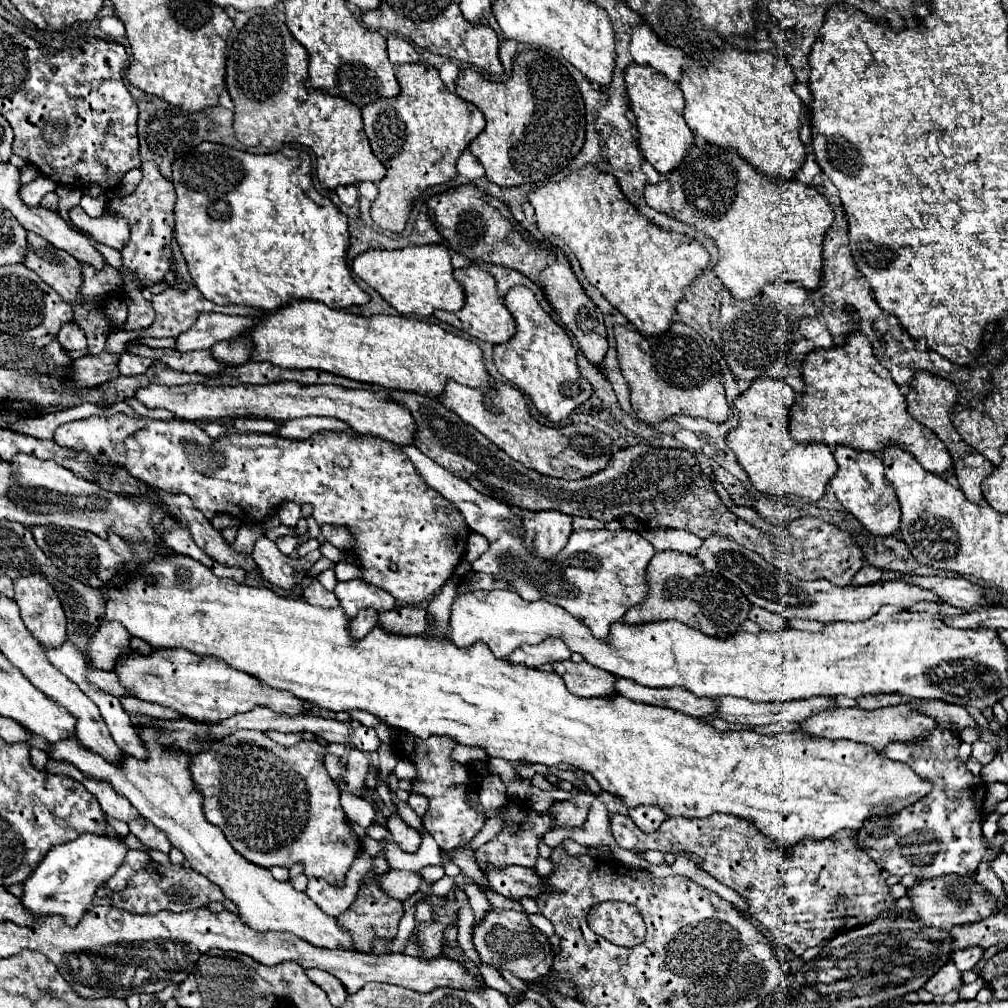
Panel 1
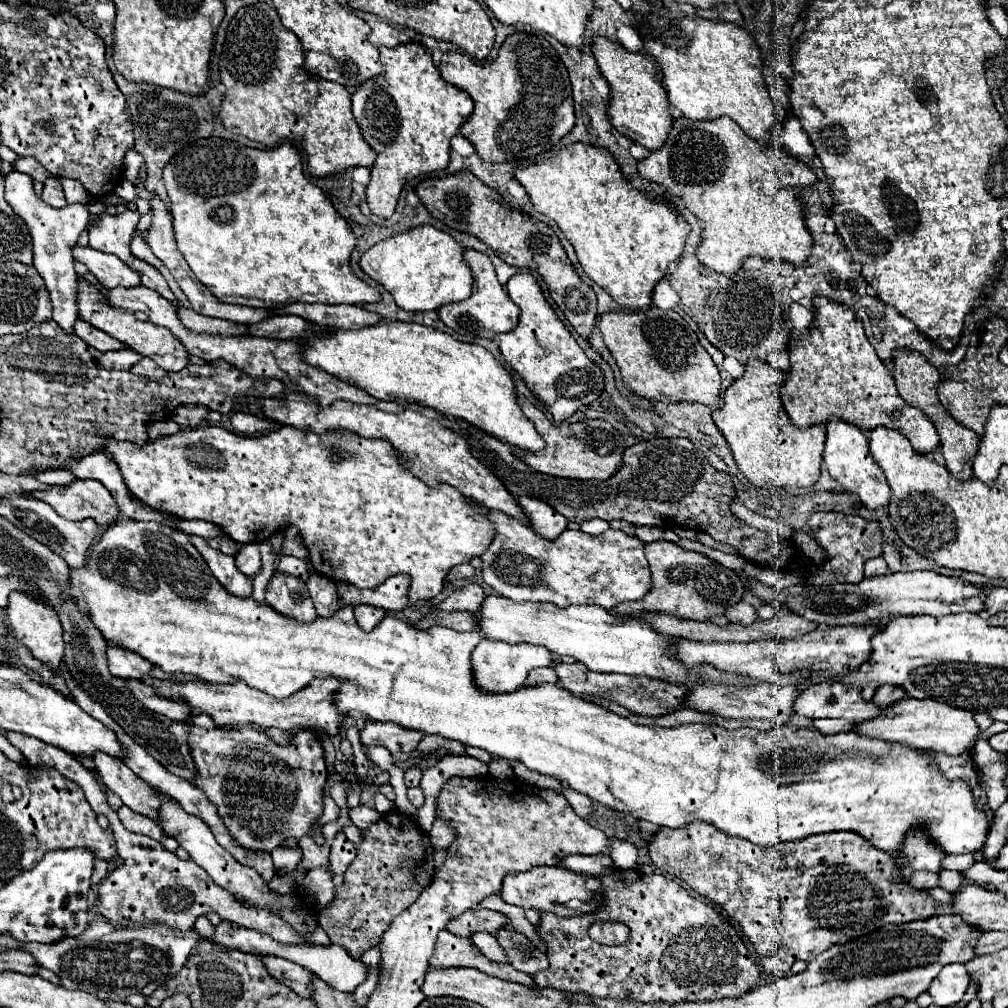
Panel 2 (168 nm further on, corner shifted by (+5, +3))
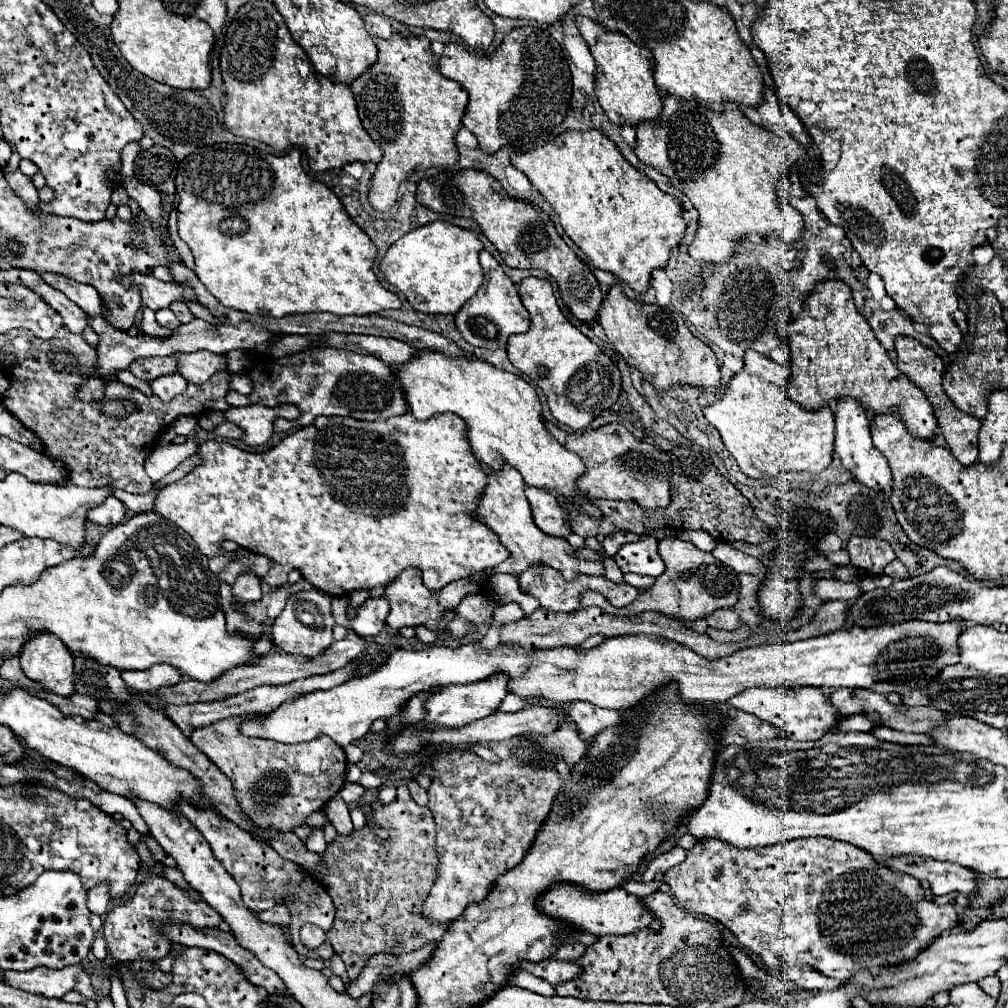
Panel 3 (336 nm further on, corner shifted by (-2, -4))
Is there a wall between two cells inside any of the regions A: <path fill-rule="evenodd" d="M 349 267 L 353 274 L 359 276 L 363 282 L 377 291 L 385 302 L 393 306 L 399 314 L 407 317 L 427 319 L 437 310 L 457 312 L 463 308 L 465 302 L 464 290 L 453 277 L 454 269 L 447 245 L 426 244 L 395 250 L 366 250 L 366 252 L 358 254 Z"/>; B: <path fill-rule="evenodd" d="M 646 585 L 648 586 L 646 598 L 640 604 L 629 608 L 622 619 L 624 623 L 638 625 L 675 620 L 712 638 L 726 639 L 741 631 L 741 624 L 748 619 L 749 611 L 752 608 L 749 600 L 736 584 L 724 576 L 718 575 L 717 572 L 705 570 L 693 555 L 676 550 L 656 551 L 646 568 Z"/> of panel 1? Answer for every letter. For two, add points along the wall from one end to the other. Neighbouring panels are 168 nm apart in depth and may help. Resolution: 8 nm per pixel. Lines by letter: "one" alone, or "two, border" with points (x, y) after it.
A: one
B: one

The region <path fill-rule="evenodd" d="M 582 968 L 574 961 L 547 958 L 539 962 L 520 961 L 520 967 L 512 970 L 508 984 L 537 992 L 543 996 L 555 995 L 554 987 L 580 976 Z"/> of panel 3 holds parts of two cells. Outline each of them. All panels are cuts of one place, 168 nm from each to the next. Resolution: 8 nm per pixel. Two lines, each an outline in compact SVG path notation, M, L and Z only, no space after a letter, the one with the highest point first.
M552 957L539 962L520 961L520 967L554 987L567 980L575 979L576 976L580 976L582 971L582 968L574 961L568 962Z
M521 967L512 970L511 974L508 976L508 984L517 985L521 988L531 990L531 992L537 992L537 994L543 996L555 995L554 986L551 986L551 984L534 974L522 970Z

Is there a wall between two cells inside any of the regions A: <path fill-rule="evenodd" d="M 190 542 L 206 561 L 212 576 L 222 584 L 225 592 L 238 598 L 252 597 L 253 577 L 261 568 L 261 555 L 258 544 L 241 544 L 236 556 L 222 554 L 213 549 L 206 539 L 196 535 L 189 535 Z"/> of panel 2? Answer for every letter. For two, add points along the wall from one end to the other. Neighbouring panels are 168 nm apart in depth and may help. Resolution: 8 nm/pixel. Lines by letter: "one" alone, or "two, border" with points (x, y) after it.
A: two, border (234, 556), (235, 566), (246, 576), (252, 578)

